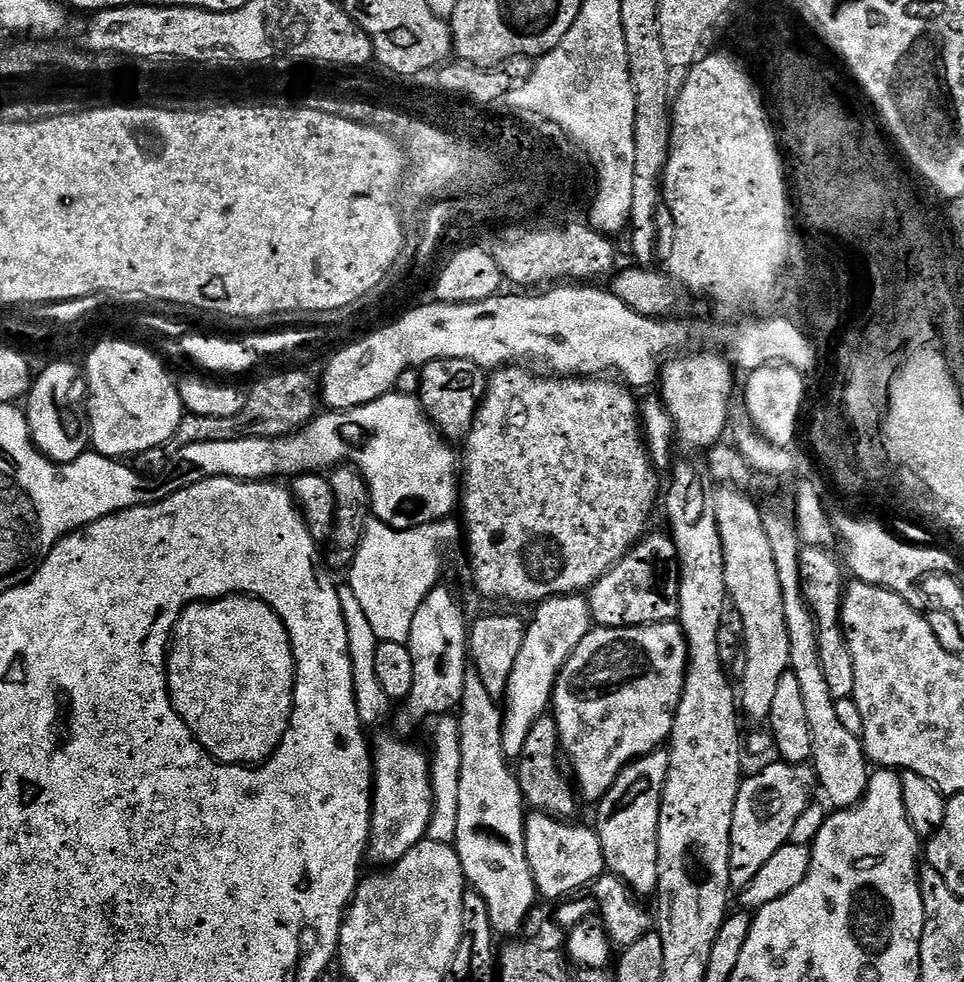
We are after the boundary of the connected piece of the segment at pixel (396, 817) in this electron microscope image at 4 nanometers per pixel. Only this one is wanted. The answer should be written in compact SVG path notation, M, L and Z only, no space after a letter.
M384 736L380 741L375 741L374 747L370 752L372 777L372 825L370 826L370 834L368 835L368 851L366 853L369 861L373 860L376 866L391 866L399 862L400 859L410 851L419 841L425 839L428 832L428 822L432 817L432 770L430 767L429 757L424 757L418 749L412 744L407 744L404 740L395 740L392 736Z

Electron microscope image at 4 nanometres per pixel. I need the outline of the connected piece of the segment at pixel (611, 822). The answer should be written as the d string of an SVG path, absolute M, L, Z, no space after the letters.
M664 750L638 756L627 768L623 768L610 790L599 801L594 831L600 839L605 869L617 876L637 897L651 897L658 886L658 818L660 817L660 796L668 773L668 753Z

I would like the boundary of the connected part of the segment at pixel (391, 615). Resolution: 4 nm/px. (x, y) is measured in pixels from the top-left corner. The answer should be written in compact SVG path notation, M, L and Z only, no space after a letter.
M375 518L365 519L354 562L346 569L346 586L354 590L354 598L358 598L377 641L408 643L410 622L414 622L418 606L422 606L424 599L441 583L440 567L444 564L448 526L444 522L433 522L394 528Z

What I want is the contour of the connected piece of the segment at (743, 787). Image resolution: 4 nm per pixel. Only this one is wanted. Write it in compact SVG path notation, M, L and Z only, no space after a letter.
M775 762L768 764L752 777L741 779L738 798L734 802L732 829L730 830L730 885L743 890L758 870L766 866L770 854L774 854L784 844L789 843L794 822L813 803L812 788L814 776L807 767L798 764Z

